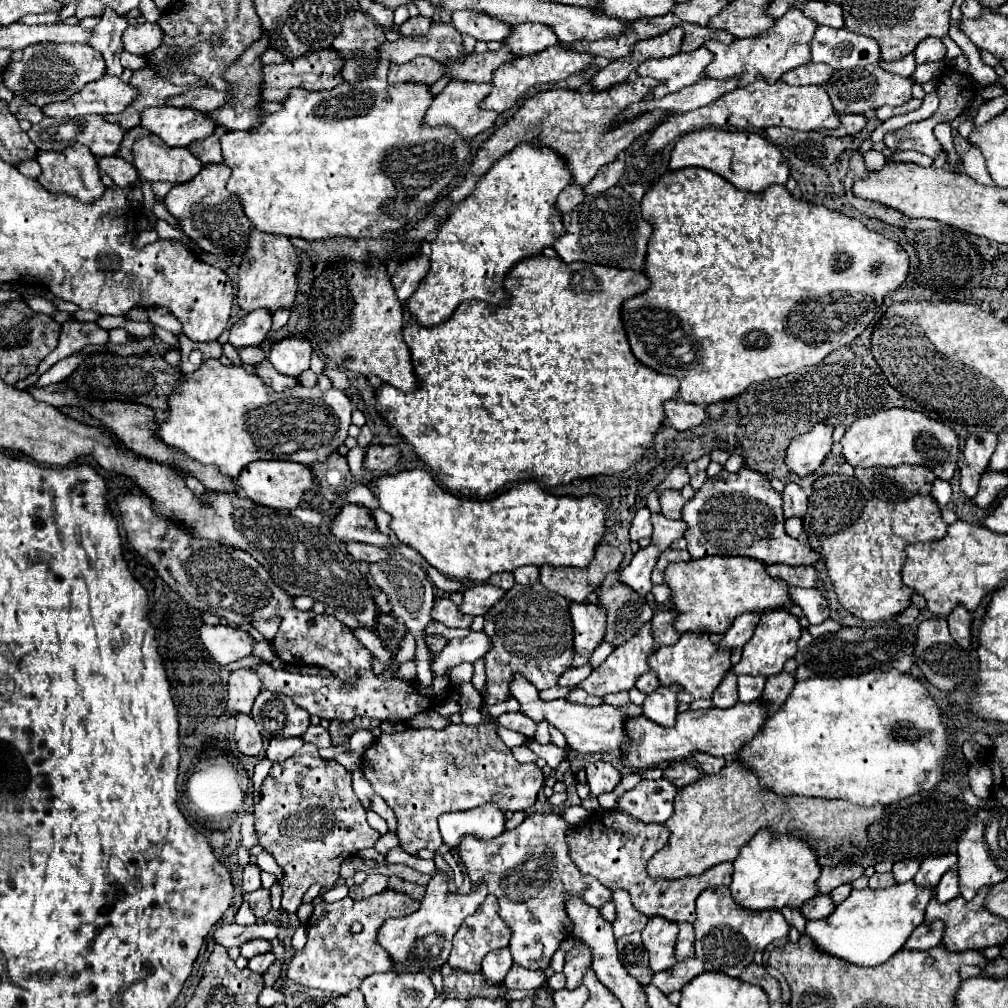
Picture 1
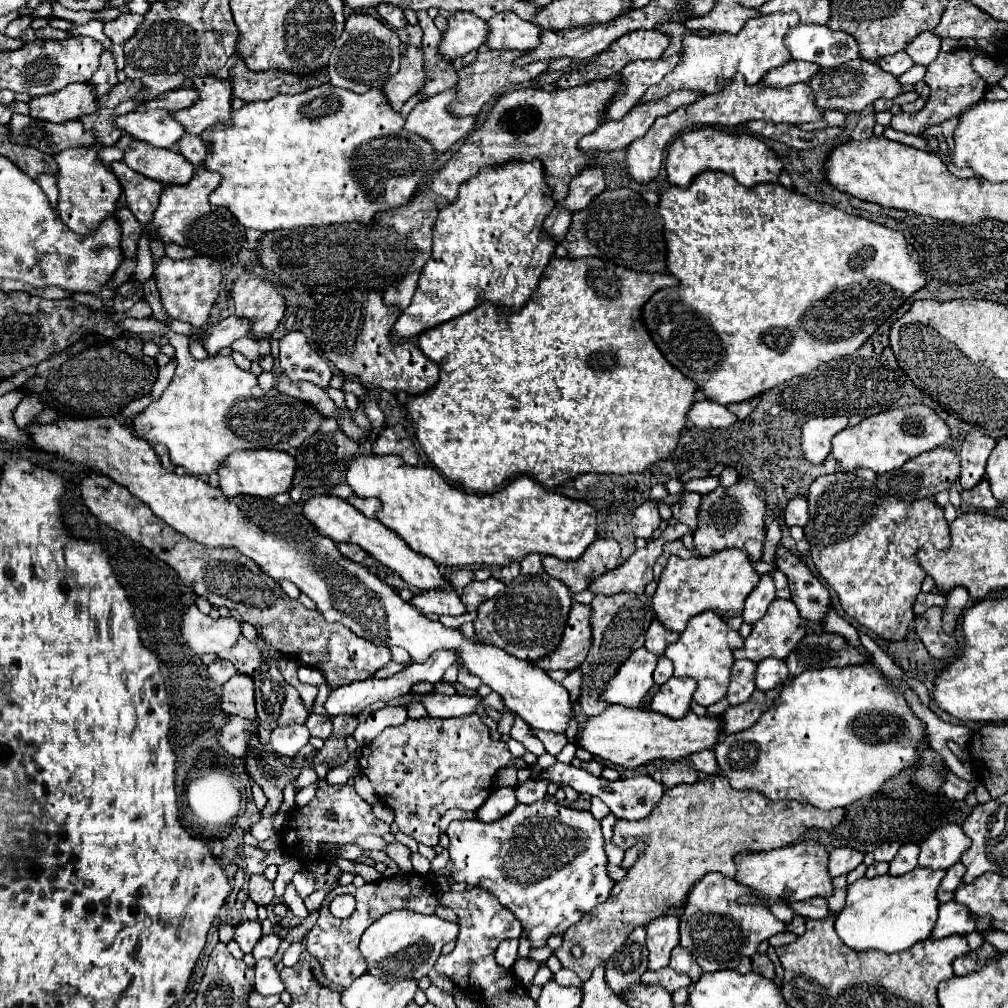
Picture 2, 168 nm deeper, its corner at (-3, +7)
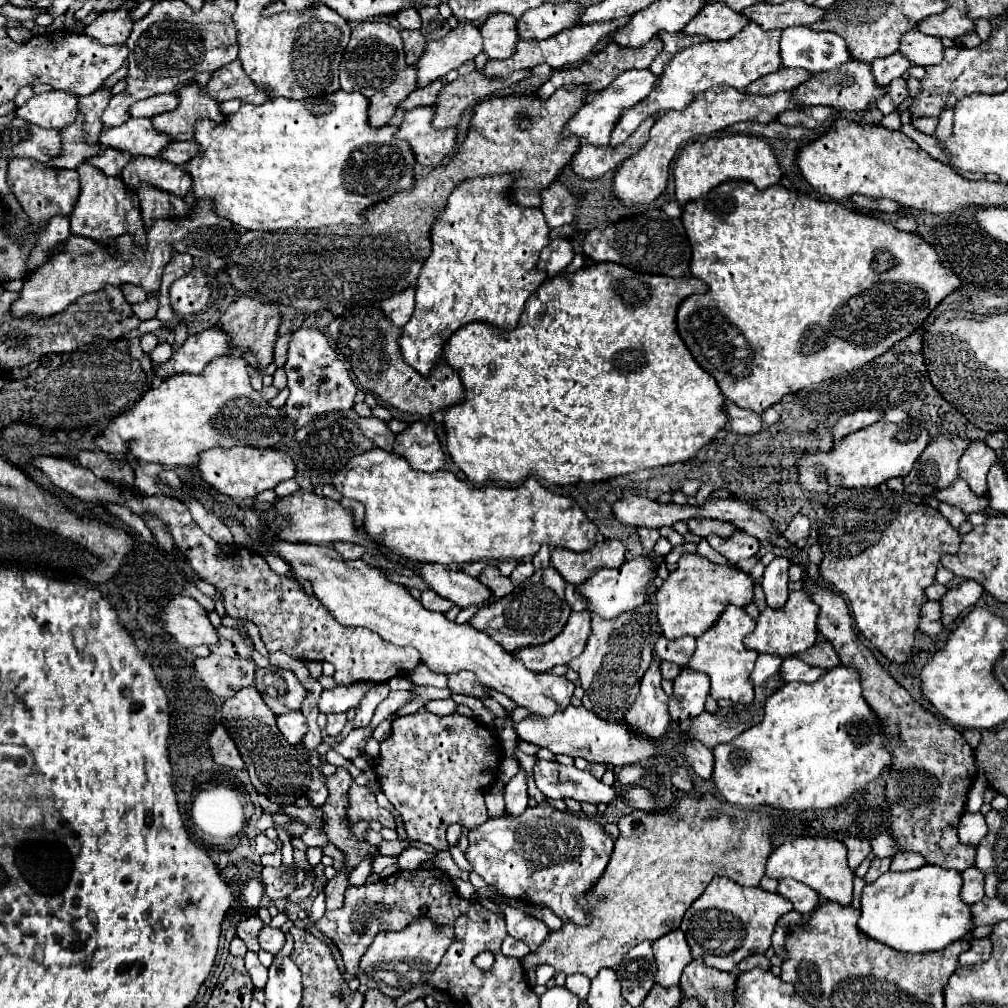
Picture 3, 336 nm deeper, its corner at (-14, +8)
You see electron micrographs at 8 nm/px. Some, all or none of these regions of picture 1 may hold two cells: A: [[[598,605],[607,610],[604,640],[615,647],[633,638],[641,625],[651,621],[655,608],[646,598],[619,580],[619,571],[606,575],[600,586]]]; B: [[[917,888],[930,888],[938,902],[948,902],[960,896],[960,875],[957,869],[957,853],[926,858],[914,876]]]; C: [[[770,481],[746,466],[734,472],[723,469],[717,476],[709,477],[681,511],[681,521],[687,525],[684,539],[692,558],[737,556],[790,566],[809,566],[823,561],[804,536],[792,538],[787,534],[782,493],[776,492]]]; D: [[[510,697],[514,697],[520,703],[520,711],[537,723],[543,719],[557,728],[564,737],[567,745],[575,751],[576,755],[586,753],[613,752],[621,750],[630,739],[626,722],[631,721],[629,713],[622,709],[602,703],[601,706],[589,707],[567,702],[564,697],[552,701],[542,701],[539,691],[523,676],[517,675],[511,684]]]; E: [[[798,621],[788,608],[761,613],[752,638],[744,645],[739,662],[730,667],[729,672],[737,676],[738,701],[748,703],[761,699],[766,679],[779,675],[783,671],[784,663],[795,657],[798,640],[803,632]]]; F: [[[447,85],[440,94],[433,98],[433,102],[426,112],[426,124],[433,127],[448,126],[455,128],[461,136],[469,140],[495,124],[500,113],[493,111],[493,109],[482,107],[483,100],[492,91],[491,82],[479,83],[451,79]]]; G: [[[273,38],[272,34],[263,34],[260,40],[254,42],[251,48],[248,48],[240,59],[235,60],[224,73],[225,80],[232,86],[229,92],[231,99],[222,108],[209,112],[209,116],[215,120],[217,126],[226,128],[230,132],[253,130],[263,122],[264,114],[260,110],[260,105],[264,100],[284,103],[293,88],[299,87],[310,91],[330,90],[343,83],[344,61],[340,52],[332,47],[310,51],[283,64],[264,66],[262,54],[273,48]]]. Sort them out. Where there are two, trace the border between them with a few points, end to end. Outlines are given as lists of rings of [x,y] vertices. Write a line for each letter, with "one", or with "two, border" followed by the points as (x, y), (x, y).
A: one
B: two, border (956, 867), (952, 867), (939, 880), (934, 890)
C: one
D: one
E: two, border (737, 677), (740, 674), (747, 674), (760, 675), (765, 679)
F: one
G: two, border (263, 65), (261, 96), (264, 99)

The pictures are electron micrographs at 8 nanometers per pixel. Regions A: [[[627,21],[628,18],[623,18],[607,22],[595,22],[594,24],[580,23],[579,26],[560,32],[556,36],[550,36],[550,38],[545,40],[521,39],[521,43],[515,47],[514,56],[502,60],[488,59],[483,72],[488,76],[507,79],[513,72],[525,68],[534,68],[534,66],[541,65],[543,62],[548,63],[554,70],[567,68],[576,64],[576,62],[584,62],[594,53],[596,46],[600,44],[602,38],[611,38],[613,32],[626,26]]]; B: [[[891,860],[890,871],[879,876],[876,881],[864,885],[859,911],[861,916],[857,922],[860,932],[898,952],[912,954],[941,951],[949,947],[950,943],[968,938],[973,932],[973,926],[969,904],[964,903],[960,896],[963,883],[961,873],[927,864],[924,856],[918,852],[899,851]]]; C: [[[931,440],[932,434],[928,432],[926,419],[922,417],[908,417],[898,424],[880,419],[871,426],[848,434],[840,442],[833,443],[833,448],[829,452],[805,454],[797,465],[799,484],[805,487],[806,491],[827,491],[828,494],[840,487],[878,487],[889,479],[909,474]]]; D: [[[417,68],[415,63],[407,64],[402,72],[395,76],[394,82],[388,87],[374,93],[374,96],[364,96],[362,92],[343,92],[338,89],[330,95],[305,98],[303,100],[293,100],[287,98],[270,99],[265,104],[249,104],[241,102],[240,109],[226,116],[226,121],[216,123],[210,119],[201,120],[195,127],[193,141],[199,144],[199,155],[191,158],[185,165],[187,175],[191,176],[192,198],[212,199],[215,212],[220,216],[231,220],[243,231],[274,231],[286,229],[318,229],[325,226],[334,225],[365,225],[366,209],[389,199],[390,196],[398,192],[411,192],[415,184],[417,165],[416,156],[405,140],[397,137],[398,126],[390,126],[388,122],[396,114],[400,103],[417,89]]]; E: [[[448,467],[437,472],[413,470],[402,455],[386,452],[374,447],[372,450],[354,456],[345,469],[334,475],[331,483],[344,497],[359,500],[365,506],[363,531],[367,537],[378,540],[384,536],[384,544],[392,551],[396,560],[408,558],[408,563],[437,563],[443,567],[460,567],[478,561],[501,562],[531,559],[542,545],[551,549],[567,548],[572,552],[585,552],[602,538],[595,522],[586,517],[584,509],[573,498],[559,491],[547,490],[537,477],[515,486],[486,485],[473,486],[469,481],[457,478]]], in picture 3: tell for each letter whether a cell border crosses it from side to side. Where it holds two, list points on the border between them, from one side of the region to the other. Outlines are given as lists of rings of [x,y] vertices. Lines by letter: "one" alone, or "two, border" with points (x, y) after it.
A: one
B: two, border (926, 864), (915, 869), (890, 871)
C: one
D: two, border (370, 97), (367, 110), (369, 121), (375, 126), (387, 124)
E: one

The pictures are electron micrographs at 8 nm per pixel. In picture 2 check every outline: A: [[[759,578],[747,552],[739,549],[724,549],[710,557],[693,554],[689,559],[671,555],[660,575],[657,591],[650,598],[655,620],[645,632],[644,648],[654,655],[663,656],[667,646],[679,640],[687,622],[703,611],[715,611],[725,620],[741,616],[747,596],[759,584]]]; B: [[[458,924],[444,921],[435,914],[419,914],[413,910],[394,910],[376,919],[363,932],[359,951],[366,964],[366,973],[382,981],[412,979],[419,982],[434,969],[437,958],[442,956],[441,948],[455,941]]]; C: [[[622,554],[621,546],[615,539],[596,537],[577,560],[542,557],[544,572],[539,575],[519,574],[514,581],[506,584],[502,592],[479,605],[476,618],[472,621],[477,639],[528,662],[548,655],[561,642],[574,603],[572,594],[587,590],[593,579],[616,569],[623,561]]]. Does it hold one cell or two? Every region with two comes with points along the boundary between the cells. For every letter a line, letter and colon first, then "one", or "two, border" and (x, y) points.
A: two, border (655, 619), (667, 628), (679, 634)
B: one
C: two, border (544, 572), (546, 571), (551, 576), (557, 578), (572, 593)

